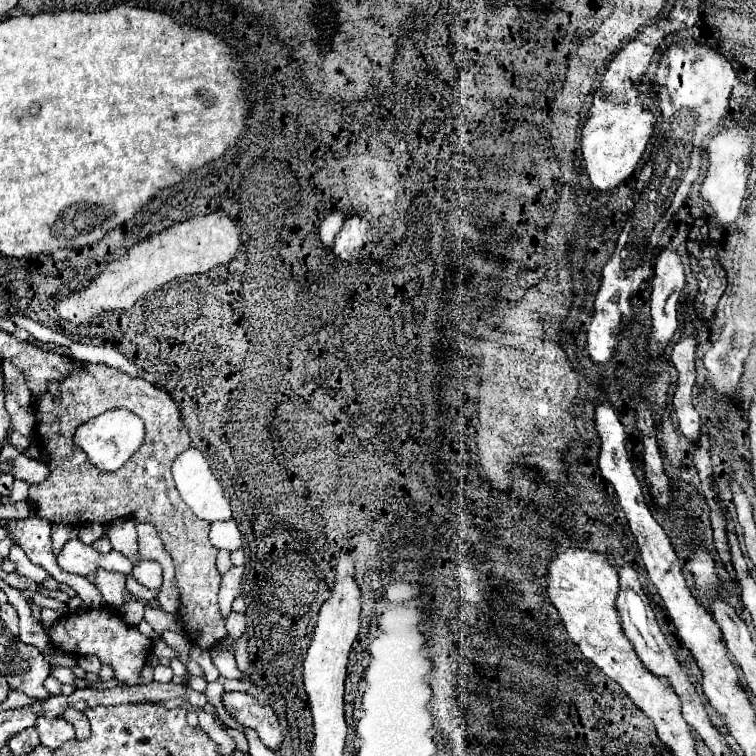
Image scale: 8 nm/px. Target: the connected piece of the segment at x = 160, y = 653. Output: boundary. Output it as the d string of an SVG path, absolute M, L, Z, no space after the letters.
M161 639L155 642L152 652L159 658L176 658L176 652Z

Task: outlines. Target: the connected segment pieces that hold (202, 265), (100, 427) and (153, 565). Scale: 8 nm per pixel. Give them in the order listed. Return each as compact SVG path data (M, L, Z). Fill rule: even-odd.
M216 210L206 216L196 216L192 220L174 224L170 230L154 234L144 242L136 244L116 262L110 262L102 268L102 274L96 276L86 290L64 296L56 306L60 318L66 318L74 324L88 324L92 318L100 316L106 310L126 310L132 308L134 302L150 292L162 288L166 282L180 278L184 274L200 274L208 272L216 266L228 264L240 250L242 238L238 224L224 210Z
M114 408L82 424L74 434L74 442L88 454L88 460L96 468L118 470L136 450L140 450L144 442L144 435L144 422L134 412L126 408Z
M142 560L132 570L138 584L142 584L148 590L160 590L162 588L162 568L154 560Z

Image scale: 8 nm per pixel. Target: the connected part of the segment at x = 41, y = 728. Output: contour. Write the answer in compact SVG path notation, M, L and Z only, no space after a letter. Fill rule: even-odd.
M38 718L36 730L40 734L40 742L52 750L74 738L74 728L64 718Z

